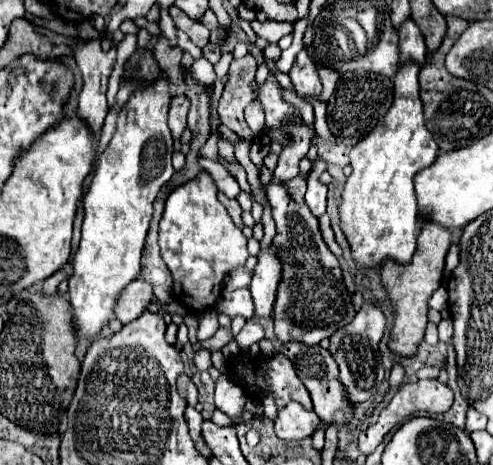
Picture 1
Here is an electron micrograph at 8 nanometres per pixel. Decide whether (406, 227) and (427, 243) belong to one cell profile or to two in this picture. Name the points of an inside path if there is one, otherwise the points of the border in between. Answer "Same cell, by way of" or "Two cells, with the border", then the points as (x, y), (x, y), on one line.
Two cells, with the border (381, 265), (389, 258), (395, 259), (400, 263), (412, 260), (416, 252), (422, 219)

